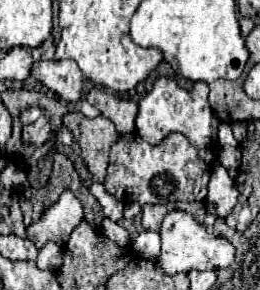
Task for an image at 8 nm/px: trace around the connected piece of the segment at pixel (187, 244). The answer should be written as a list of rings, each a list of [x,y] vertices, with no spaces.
[[[171,211],[163,219],[161,225],[161,255],[159,265],[165,269],[165,273],[187,273],[191,269],[205,271],[205,269],[225,269],[235,259],[235,247],[225,237],[213,237],[205,231],[203,225],[195,223],[195,219],[185,211]]]

